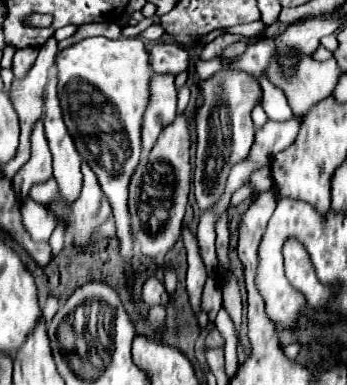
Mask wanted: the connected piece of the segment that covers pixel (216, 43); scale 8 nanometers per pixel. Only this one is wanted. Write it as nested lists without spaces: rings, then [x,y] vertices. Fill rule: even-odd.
[[[219,35],[217,39],[213,39],[213,41],[209,41],[209,43],[205,43],[203,47],[201,47],[201,59],[215,59],[215,57],[219,57],[219,53],[229,45],[229,43],[233,43],[233,41],[237,41],[237,39],[245,39],[245,37],[239,37],[239,35]]]

